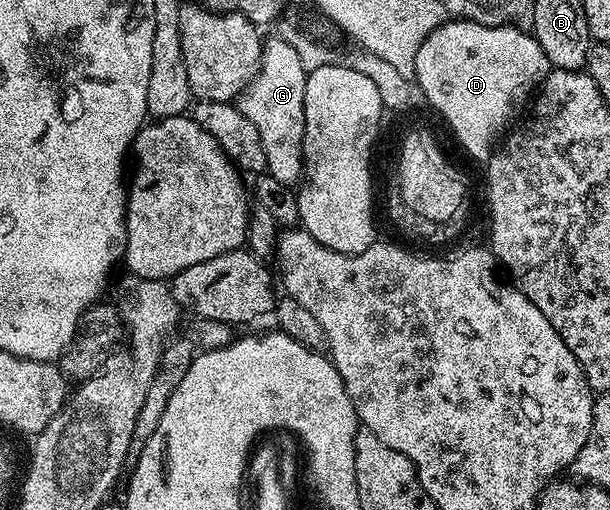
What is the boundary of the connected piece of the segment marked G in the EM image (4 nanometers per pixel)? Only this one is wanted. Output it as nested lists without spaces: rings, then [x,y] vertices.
[[[286,38],[267,39],[263,45],[263,61],[247,90],[239,96],[237,106],[261,133],[261,143],[265,145],[266,174],[279,182],[295,185],[303,178],[303,138],[305,137],[305,81],[307,70],[302,67],[301,57]]]

